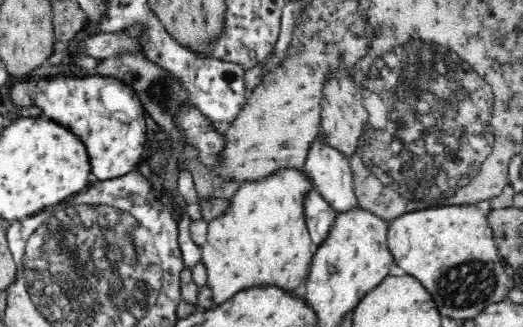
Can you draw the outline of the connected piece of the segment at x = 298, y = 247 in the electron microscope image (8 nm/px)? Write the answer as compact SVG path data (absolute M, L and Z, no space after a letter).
M281 167L275 174L259 181L245 181L229 196L227 208L208 221L205 243L200 246L200 260L207 268L207 284L213 290L214 302L220 305L235 292L255 285L277 285L293 290L300 280L307 278L307 264L312 260L313 241L305 218L307 194L314 192L315 185L306 170Z

